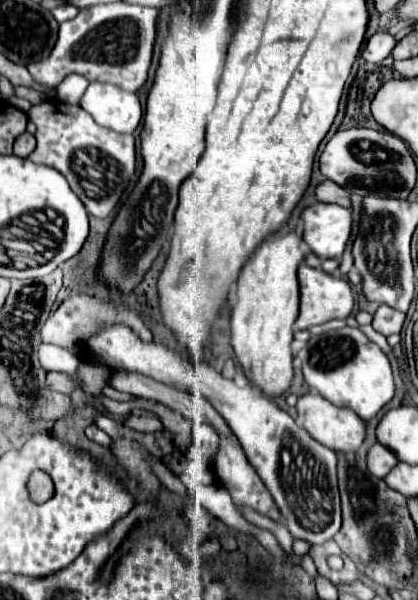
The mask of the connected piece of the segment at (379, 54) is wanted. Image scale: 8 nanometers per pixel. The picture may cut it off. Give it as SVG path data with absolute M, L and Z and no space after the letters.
M387 29L383 31L377 31L369 41L367 41L367 47L363 51L363 59L369 61L369 63L381 63L385 57L391 55L393 47L397 45L397 39L395 35L391 35Z

